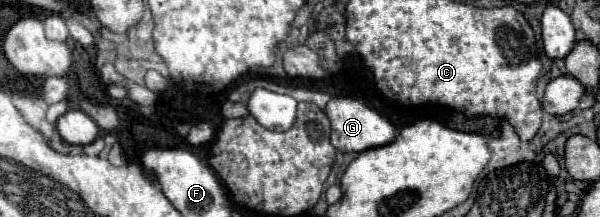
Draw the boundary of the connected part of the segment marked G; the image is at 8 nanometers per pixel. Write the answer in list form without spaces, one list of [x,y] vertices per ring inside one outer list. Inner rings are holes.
[[[337,96],[331,98],[325,106],[325,114],[331,122],[331,144],[341,152],[363,152],[369,148],[385,146],[395,138],[395,126],[385,120],[379,112],[371,110],[363,102],[349,98],[349,96]]]

